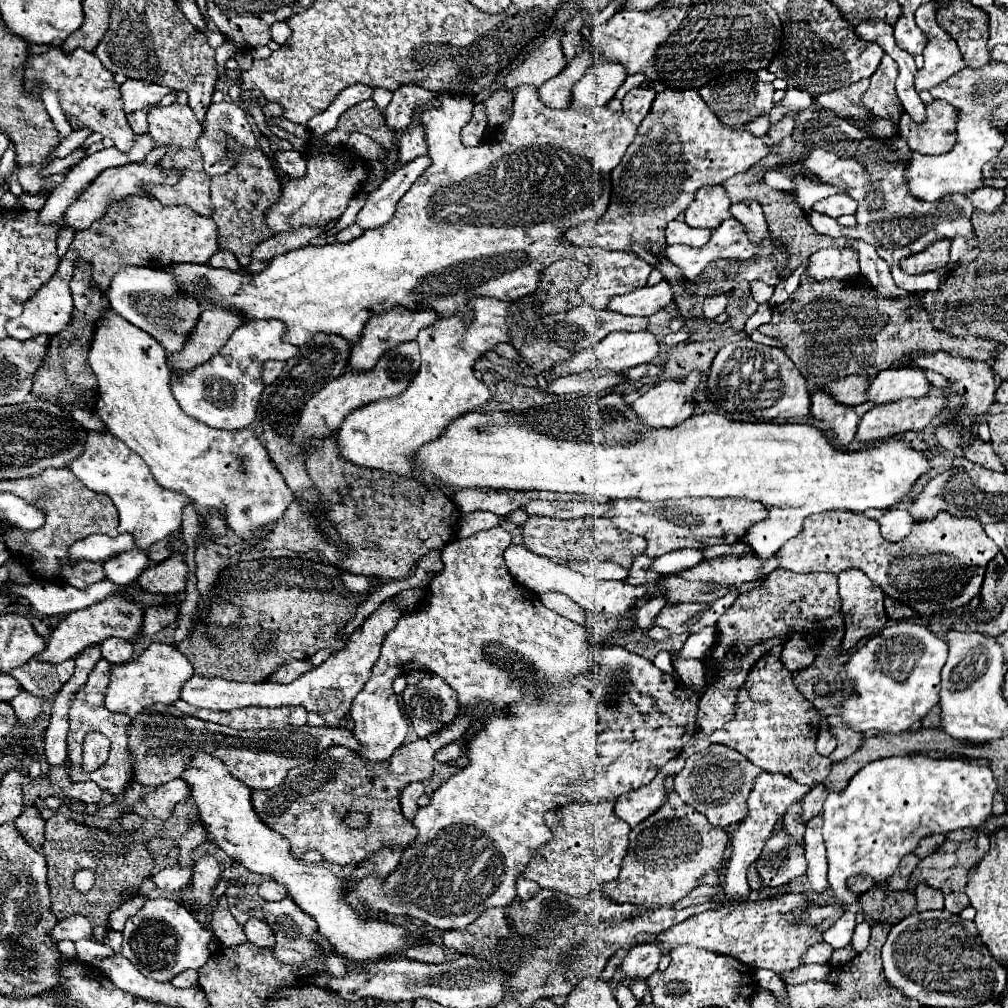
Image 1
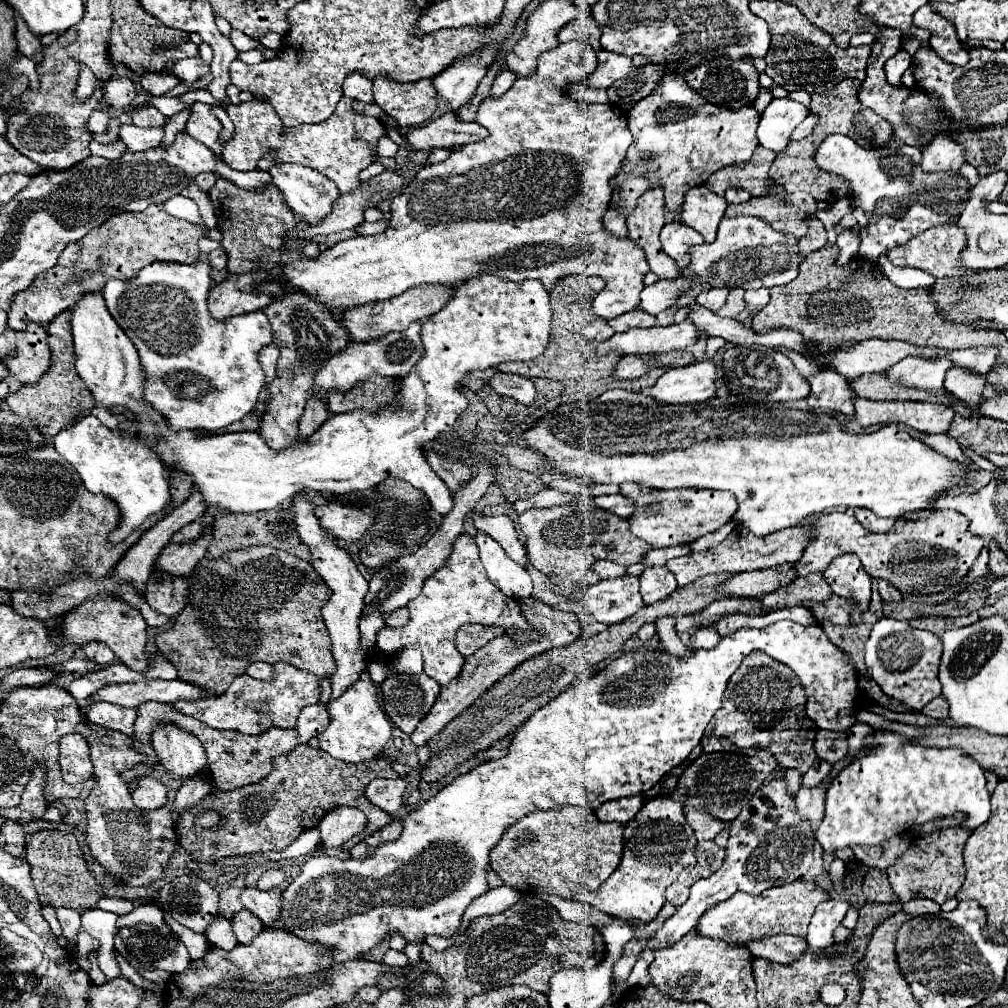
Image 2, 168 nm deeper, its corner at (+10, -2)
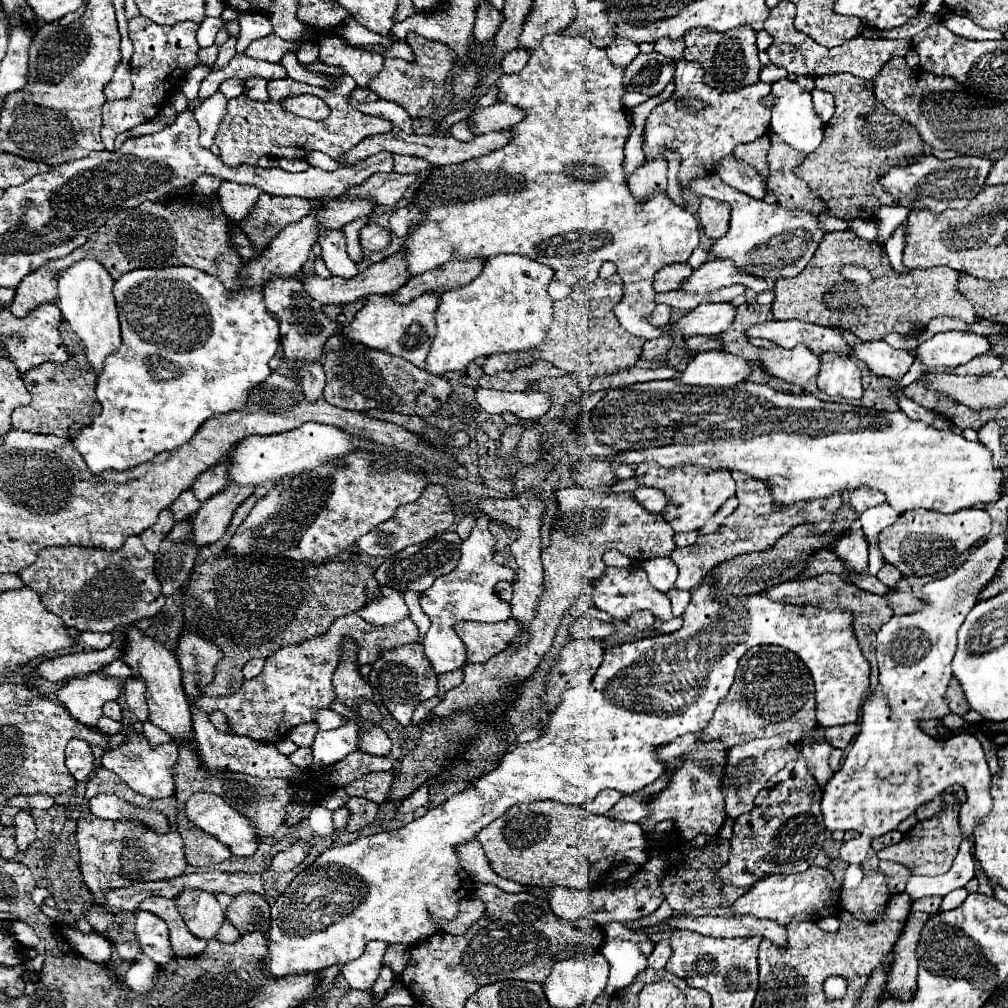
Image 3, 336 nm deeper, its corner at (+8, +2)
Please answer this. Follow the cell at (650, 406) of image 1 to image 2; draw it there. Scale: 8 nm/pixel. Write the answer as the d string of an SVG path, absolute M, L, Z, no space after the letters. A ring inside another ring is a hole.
M710 360L668 370L650 390L664 404L696 404L714 396L718 368Z

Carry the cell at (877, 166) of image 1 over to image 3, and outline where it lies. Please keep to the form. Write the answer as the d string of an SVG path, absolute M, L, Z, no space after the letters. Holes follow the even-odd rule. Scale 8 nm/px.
M922 154L916 162L910 162L906 166L892 166L886 174L882 174L882 178L878 178L878 184L884 186L884 190L898 202L898 206L940 214L946 210L966 208L972 200L972 192L976 196L982 190L990 168L992 162L982 158L958 156L952 160L940 160L934 154Z

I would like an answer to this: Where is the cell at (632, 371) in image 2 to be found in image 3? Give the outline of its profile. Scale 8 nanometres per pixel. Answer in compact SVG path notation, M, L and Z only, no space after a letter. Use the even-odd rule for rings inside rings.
M662 334L658 340L650 340L644 344L642 348L642 354L640 354L640 360L648 360L648 362L654 362L658 360L662 354L666 354L674 344L674 338L668 336L668 334Z

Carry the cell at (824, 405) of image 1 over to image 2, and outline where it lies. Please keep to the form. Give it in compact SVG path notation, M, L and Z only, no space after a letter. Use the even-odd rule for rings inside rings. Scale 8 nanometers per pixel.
M780 350L780 352L784 352L808 378L810 382L808 404L812 410L816 412L838 410L838 412L844 412L848 418L854 416L854 394L850 390L848 378L824 366L810 364L806 358L802 358L800 354L792 354L790 350Z

